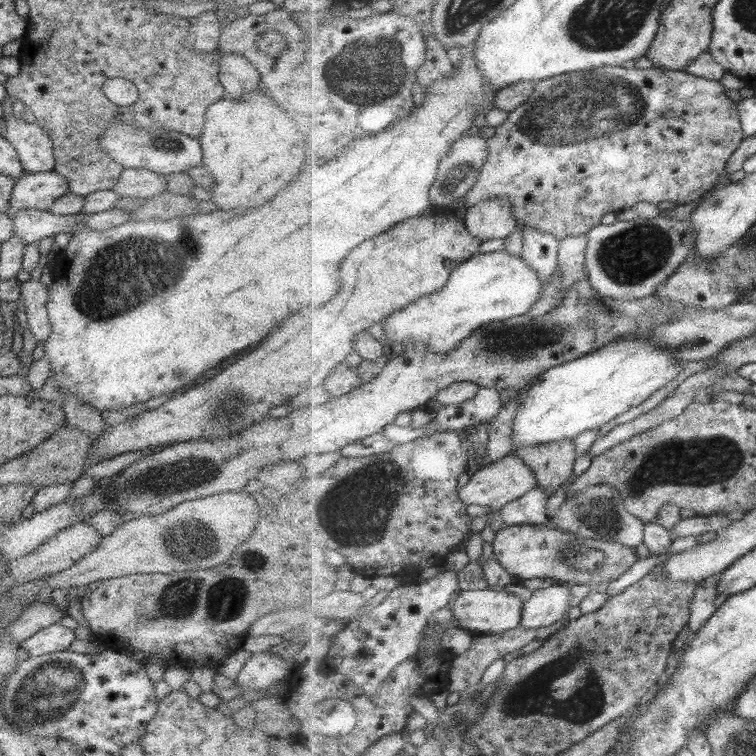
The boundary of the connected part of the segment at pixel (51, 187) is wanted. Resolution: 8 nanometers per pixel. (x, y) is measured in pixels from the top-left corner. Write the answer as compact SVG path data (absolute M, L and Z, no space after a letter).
M54 170L37 173L25 172L17 178L6 214L14 217L18 209L48 211L50 205L66 192L69 192L68 179Z

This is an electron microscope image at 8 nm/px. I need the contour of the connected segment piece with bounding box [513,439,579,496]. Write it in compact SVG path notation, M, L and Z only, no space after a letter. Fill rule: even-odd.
M574 439L526 446L513 450L513 454L518 455L535 470L538 487L550 496L554 496L562 488L562 484L570 482L579 457Z

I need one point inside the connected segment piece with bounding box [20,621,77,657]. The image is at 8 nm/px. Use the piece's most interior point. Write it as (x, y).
(57, 637)

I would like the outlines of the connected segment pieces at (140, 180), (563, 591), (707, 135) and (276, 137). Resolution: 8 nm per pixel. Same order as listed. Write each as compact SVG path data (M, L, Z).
M124 169L118 183L111 189L121 198L149 199L166 191L167 175L146 169Z
M566 583L549 584L546 589L538 589L525 603L525 628L544 628L562 621L572 608L572 586Z
M605 66L599 69L588 69L587 71L576 71L560 75L548 80L539 81L536 84L534 95L526 104L511 112L509 117L498 126L498 135L489 139L490 156L480 181L466 197L466 210L472 206L492 200L492 198L506 198L512 206L516 218L518 218L520 230L522 226L538 228L544 232L550 232L558 236L560 240L570 236L588 234L594 227L602 224L602 218L608 212L619 213L620 211L634 208L640 202L674 202L676 204L690 204L702 199L716 187L716 182L724 174L728 162L746 140L742 116L740 116L740 104L726 95L726 88L718 80L708 80L689 73L687 70L665 69L661 66L653 66L651 69L640 69L634 66Z
M264 90L252 92L248 98L218 100L208 107L199 139L203 165L214 178L214 183L207 188L214 208L238 208L240 214L244 214L272 200L272 196L298 176L308 154L304 154L296 124L280 110L280 104Z

